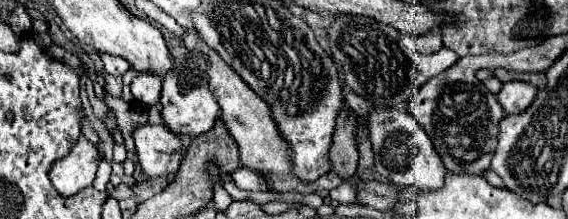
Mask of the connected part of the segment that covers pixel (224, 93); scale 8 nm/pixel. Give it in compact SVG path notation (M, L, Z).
M188 31L184 35L184 43L188 49L192 49L194 53L202 53L208 57L210 61L210 69L208 69L208 77L210 77L210 91L216 95L220 107L222 107L222 121L226 123L230 135L234 137L234 141L238 143L240 149L240 159L244 163L246 169L252 169L260 175L266 177L268 187L274 191L298 191L298 193L314 193L316 189L334 189L342 183L342 179L330 171L326 173L322 179L318 179L316 183L302 183L298 179L294 179L294 175L290 173L290 155L288 155L288 147L286 143L282 143L280 135L278 135L278 127L276 123L272 123L270 119L270 107L266 107L266 103L262 99L258 99L258 95L254 95L254 91L250 91L250 87L246 87L246 83L240 79L240 75L228 67L218 55L216 51L210 51L202 41L198 41L196 31Z

